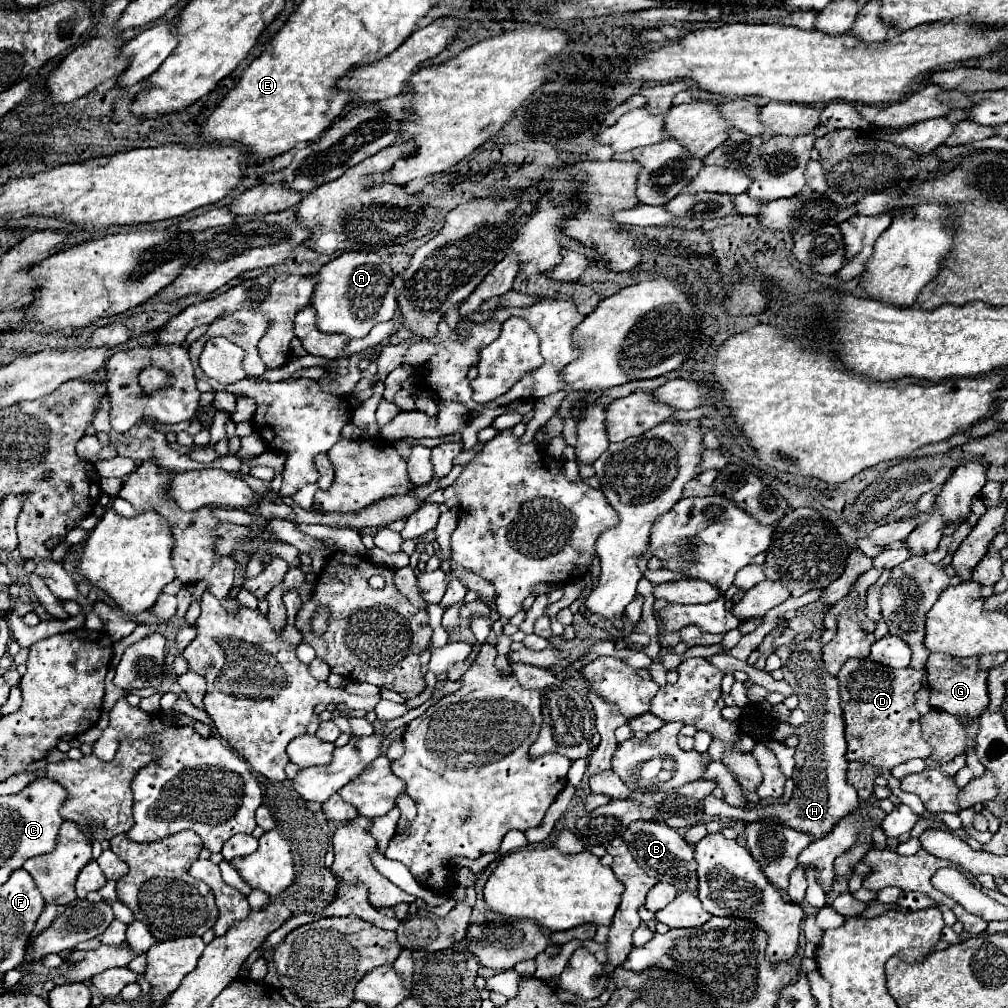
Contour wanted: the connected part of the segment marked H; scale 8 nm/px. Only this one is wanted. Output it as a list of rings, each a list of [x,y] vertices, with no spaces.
[[[805,639],[795,645],[785,645],[777,649],[777,655],[783,661],[783,679],[793,687],[799,697],[799,707],[805,713],[805,723],[791,729],[779,729],[779,723],[773,725],[771,733],[777,735],[779,741],[785,741],[789,735],[799,737],[799,745],[795,751],[795,789],[793,797],[785,805],[759,805],[751,811],[747,811],[745,821],[781,821],[781,825],[789,825],[793,829],[801,829],[803,833],[809,833],[811,837],[825,837],[829,833],[831,825],[841,821],[845,813],[853,813],[859,805],[857,791],[847,783],[847,765],[845,759],[847,743],[845,743],[845,721],[843,721],[843,709],[839,699],[839,685],[837,677],[831,677],[825,673],[825,667],[821,663],[821,641],[819,639]]]

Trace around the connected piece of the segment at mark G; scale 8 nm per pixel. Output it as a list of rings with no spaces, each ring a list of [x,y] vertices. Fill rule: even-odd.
[[[931,653],[927,661],[927,681],[931,689],[931,707],[957,715],[961,721],[977,721],[979,715],[987,709],[987,673],[977,667],[979,657],[949,657],[945,653]]]

